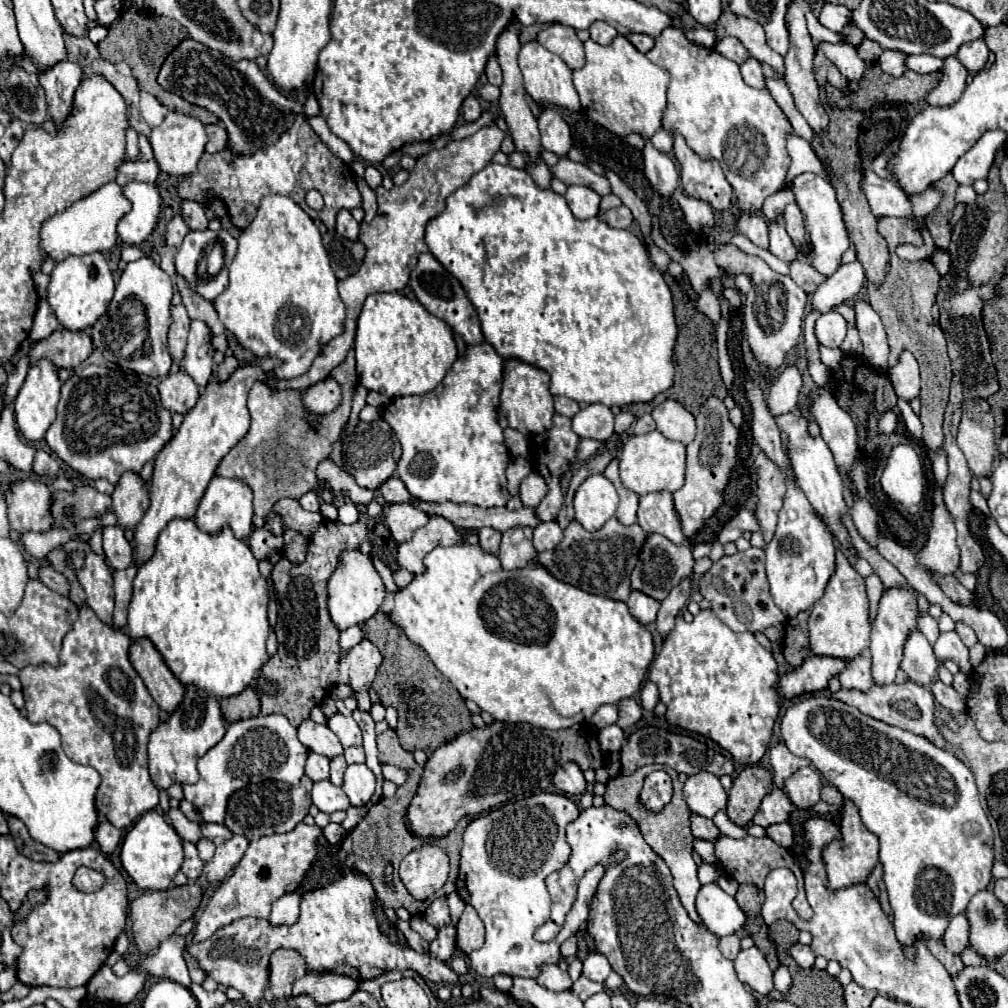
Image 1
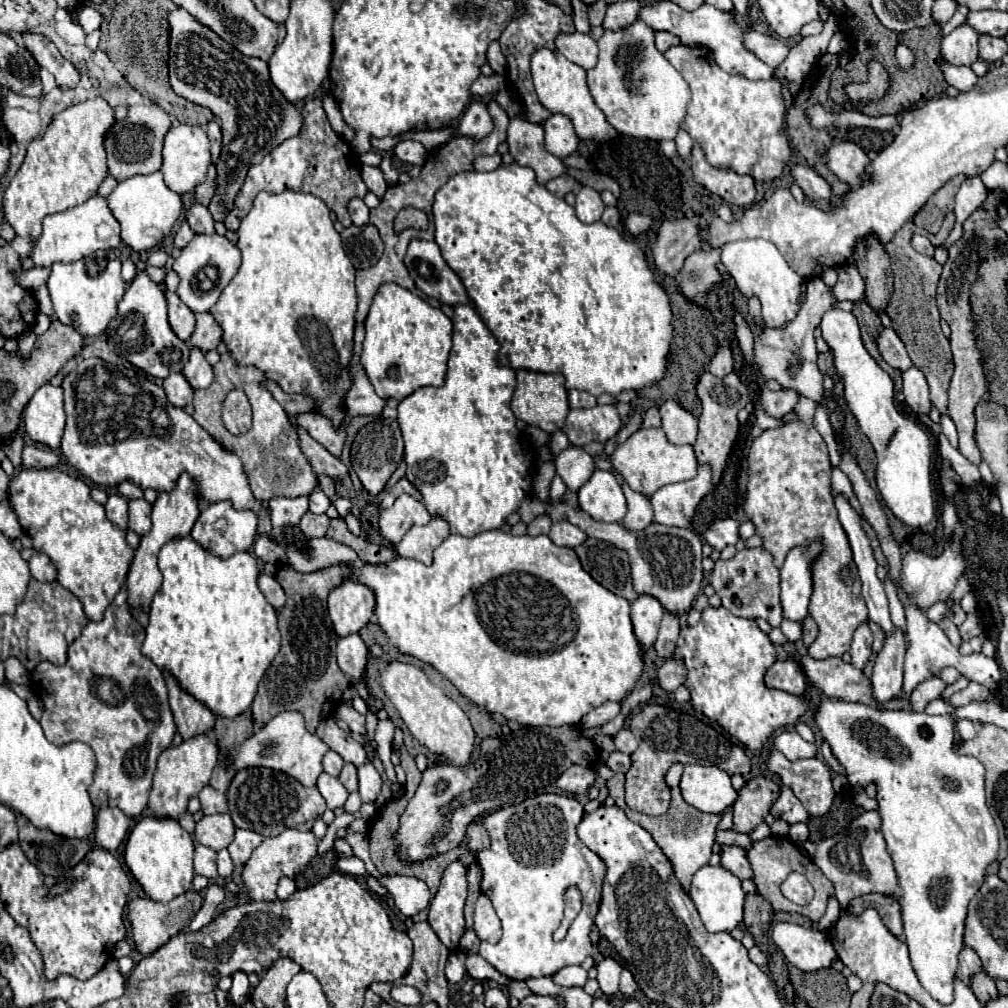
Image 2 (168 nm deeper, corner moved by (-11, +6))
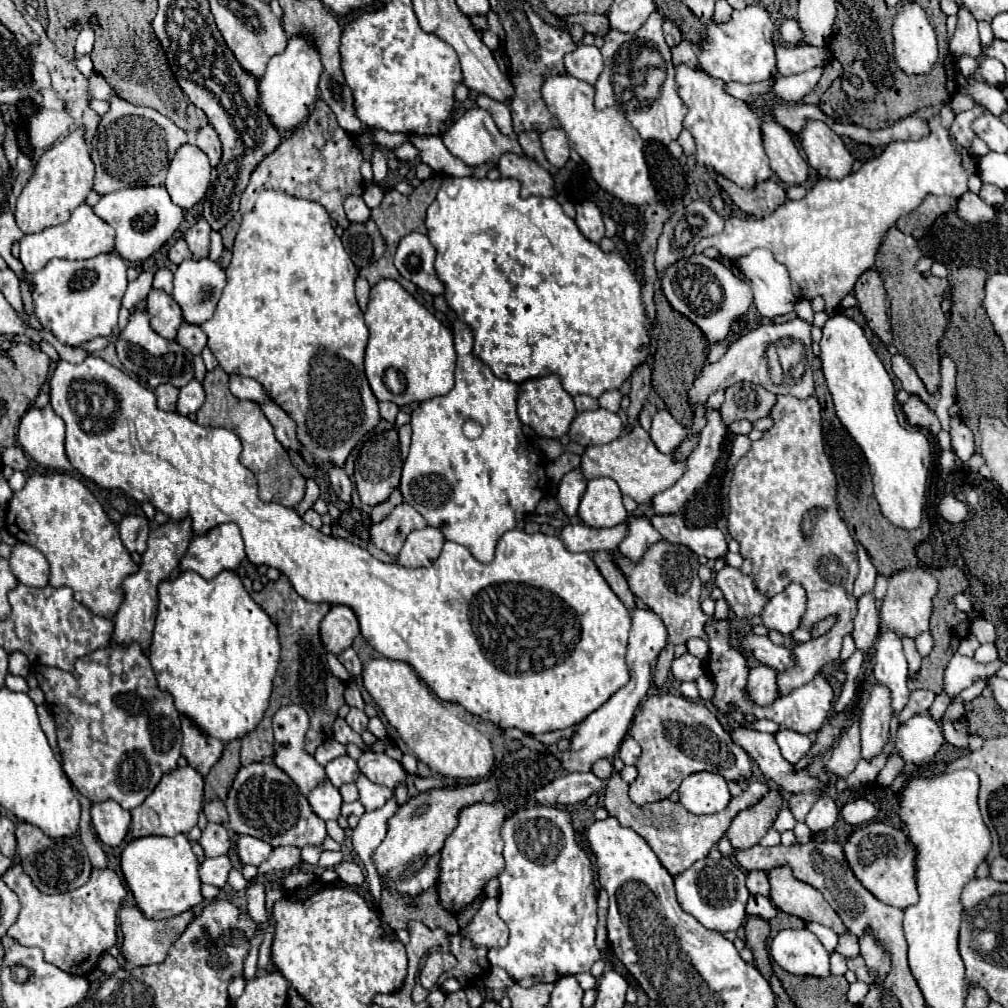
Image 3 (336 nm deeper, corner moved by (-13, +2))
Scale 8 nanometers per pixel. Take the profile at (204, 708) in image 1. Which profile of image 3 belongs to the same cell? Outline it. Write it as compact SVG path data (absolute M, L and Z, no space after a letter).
M191 765L175 767L169 773L165 773L157 783L155 791L137 809L131 811L133 817L131 835L133 837L145 837L145 835L175 837L177 833L189 833L191 827L197 825L197 817L201 813L203 783L205 777Z

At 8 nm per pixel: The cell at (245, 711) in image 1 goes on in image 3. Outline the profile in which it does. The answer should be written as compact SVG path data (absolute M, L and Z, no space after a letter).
M233 739L233 741L225 743L221 759L211 767L209 775L205 777L205 799L217 797L217 799L225 801L229 787L233 783L233 777L237 775L237 771L241 767L239 751L241 751L241 739Z

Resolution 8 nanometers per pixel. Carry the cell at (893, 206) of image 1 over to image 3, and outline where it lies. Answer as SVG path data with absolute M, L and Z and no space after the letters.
M809 121L801 131L801 145L807 155L807 161L817 173L825 179L841 179L851 173L853 155L823 121Z

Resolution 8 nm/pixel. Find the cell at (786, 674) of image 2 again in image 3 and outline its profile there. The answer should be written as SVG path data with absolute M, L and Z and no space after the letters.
M757 665L749 671L747 691L751 699L759 705L771 705L779 697L777 687L777 671L767 665Z

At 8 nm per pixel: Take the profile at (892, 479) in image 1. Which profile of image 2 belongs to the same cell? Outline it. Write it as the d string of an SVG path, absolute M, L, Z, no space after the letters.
M829 309L821 321L821 333L833 353L833 365L839 377L859 377L859 381L841 381L845 403L859 423L859 431L867 435L877 457L877 493L897 521L909 527L925 527L933 515L931 491L931 443L927 433L913 421L903 419L893 405L893 379L867 353L857 319L843 309Z

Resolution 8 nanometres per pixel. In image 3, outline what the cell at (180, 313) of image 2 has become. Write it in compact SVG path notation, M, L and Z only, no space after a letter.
M149 291L147 309L153 313L153 329L165 339L177 339L177 331L183 323L183 313L177 301L165 291Z

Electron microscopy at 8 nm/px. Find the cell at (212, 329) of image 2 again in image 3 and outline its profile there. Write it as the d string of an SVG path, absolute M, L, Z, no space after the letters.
M183 323L177 333L177 343L183 345L185 349L189 349L189 353L193 353L193 355L201 355L201 351L207 345L207 337L199 325Z

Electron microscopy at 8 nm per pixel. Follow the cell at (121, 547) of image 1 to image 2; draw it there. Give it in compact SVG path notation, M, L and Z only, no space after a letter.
M109 495L109 501L105 505L107 517L113 525L127 529L127 499L123 495Z

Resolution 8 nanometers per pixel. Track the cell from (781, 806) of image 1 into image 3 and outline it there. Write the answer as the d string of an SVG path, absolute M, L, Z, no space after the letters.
M799 793L799 795L793 795L789 799L789 809L791 809L791 813L793 813L793 817L797 821L805 821L805 817L807 817L807 813L813 807L815 801L817 801L817 795L813 795L813 793Z

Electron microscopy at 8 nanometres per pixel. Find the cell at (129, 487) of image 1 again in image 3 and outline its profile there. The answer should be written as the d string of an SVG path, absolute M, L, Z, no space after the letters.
M125 515L121 525L121 541L133 553L143 553L147 549L147 535L149 535L149 519L143 515Z

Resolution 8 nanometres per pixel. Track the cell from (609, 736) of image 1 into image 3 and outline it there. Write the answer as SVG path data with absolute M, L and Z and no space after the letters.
M627 735L627 737L621 741L621 747L619 747L619 757L621 757L621 761L623 761L625 765L635 765L637 759L639 759L639 755L641 755L639 743L633 741L633 737Z

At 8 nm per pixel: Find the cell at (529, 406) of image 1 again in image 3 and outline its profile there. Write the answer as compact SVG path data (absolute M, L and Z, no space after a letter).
M547 375L547 377L535 377L527 379L519 385L519 399L517 399L517 415L523 425L529 425L537 435L559 439L569 431L569 425L573 417L577 415L573 397L563 389L561 377Z

